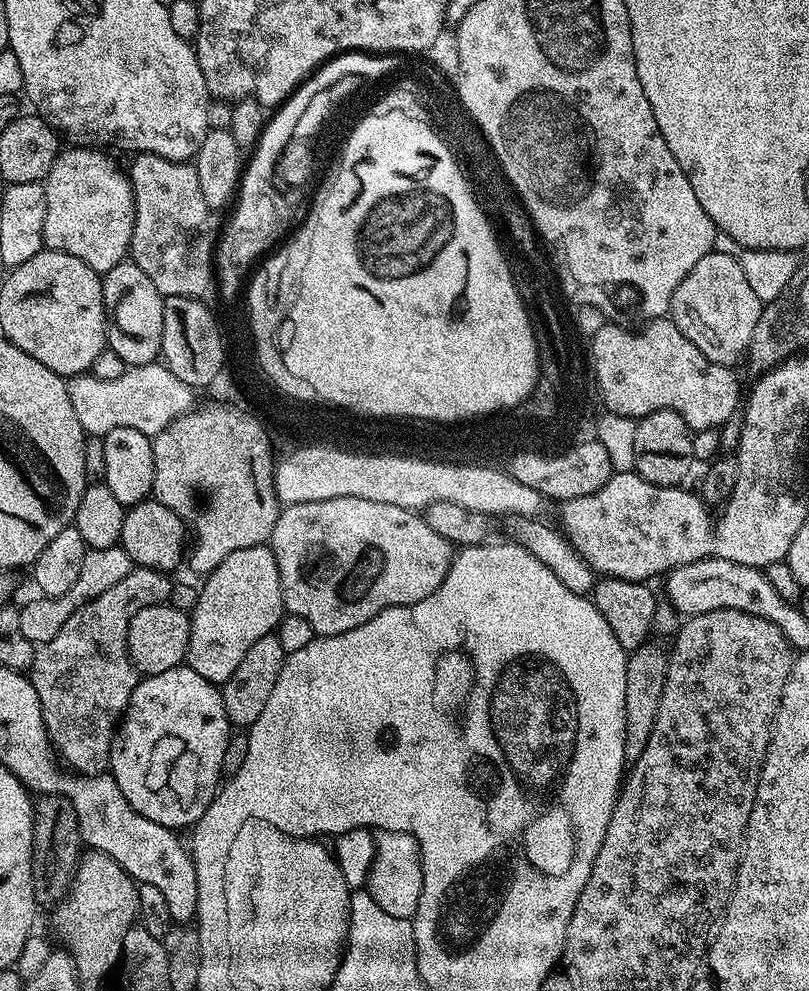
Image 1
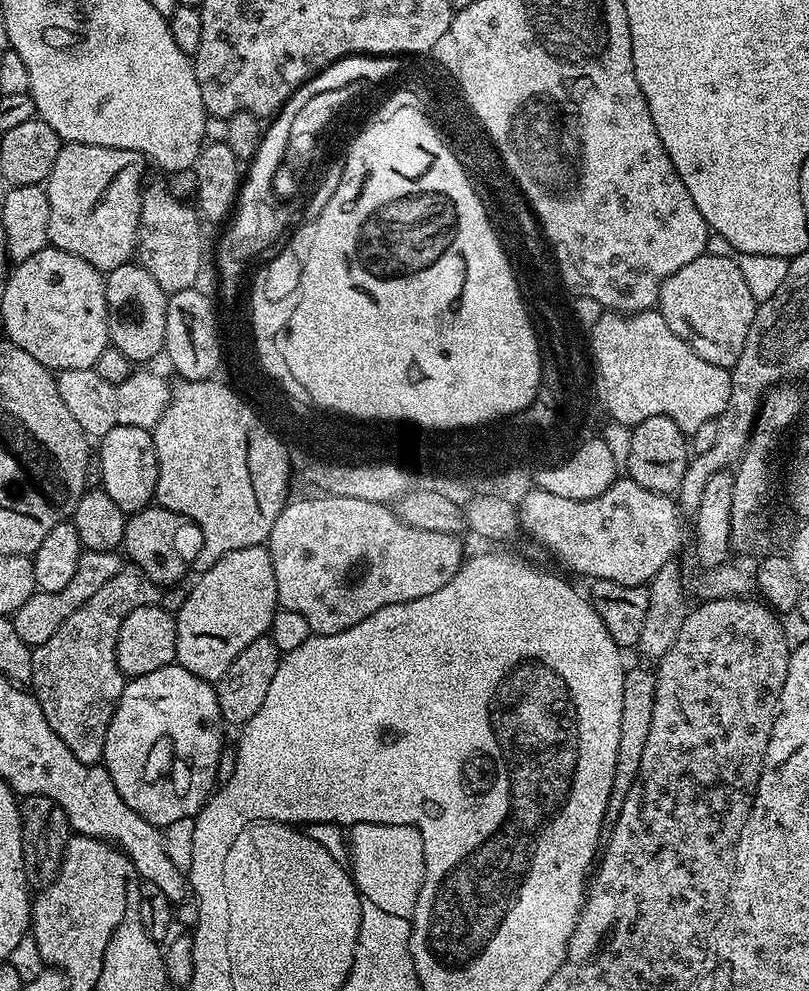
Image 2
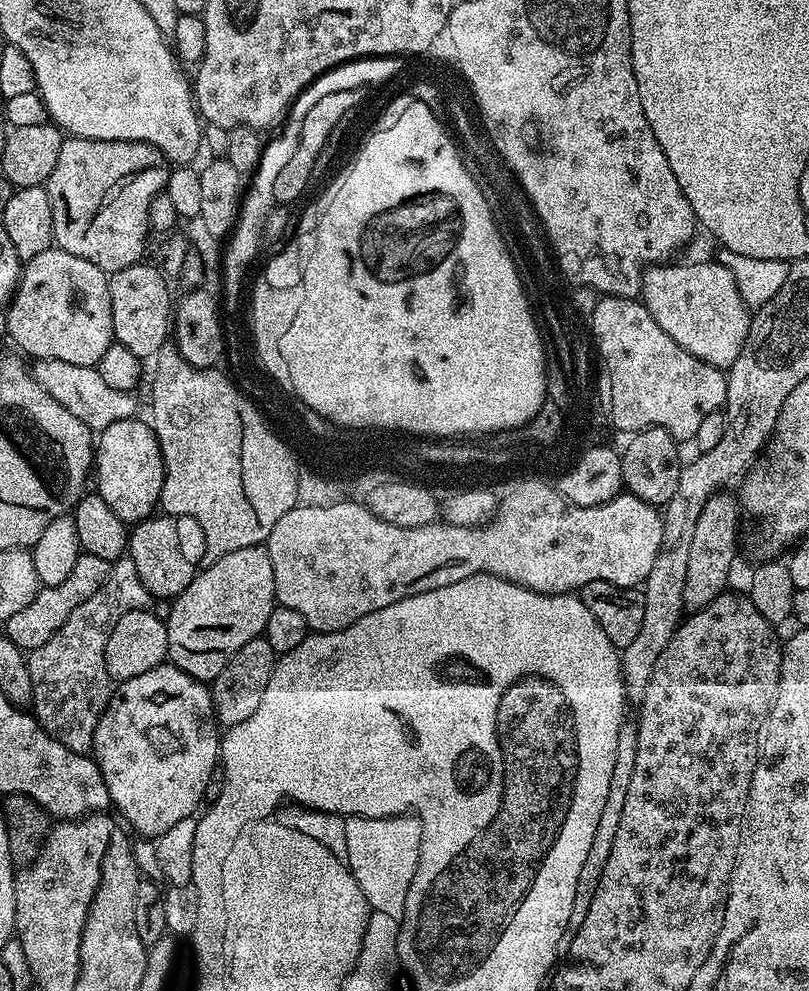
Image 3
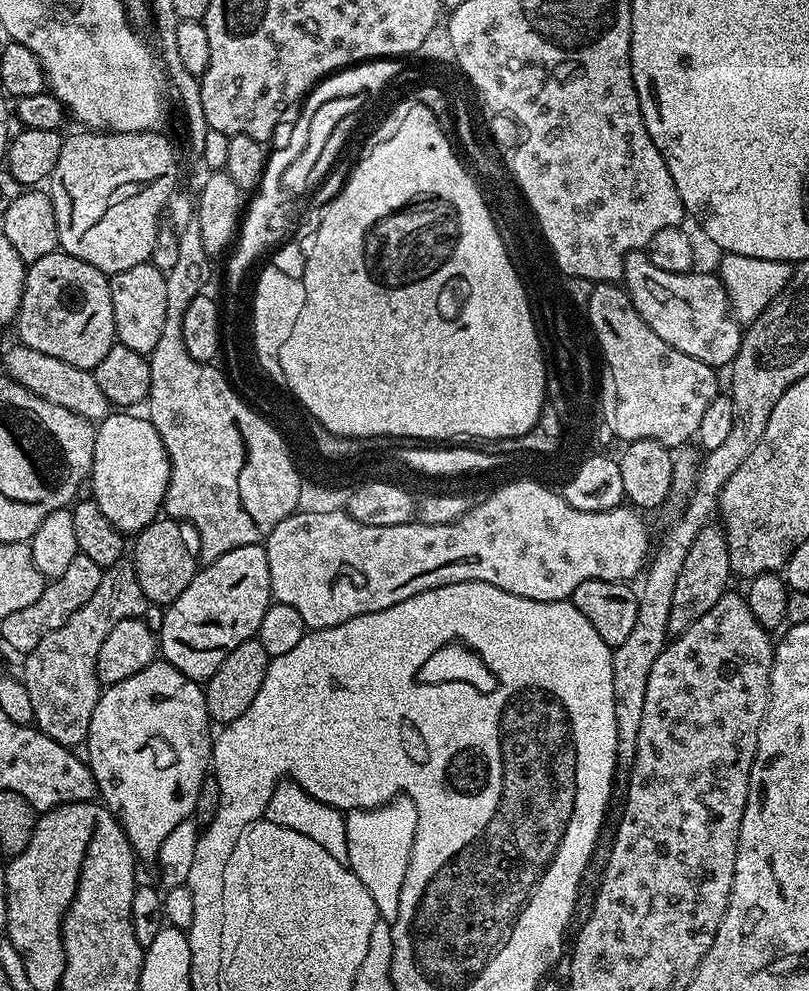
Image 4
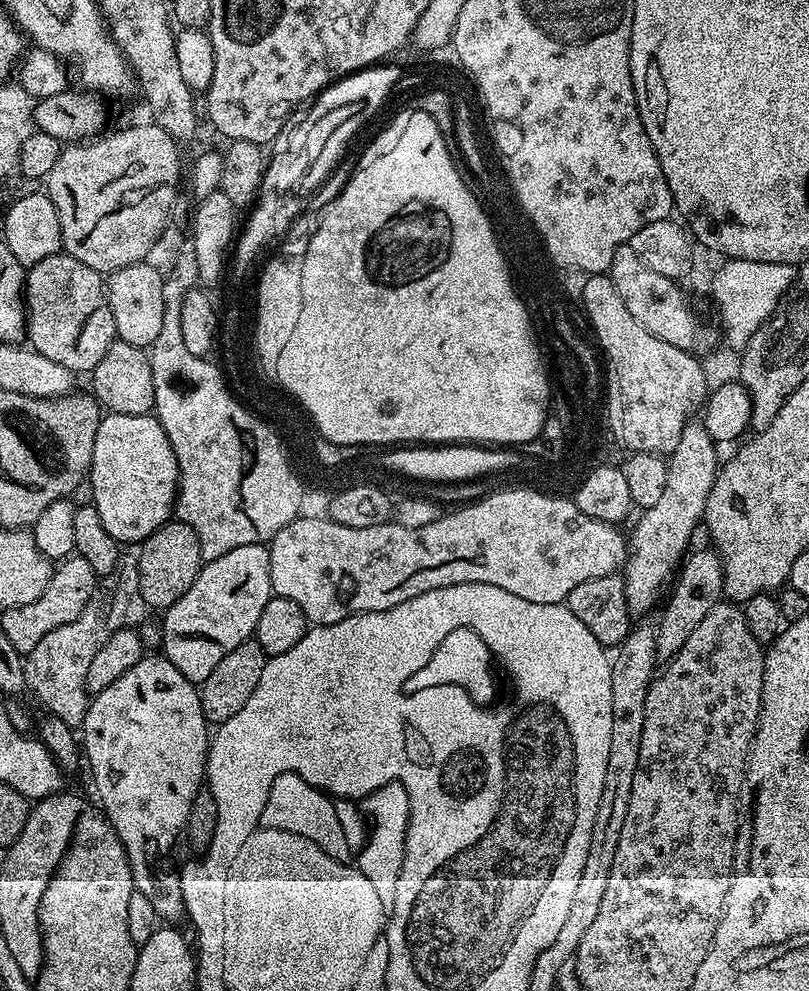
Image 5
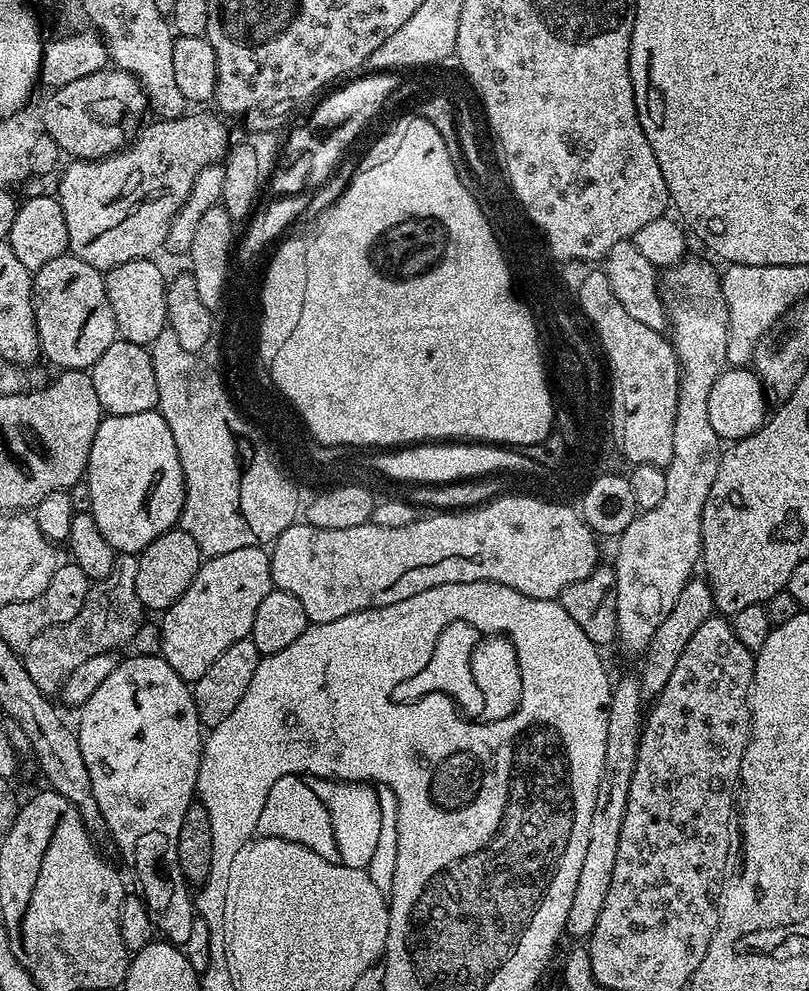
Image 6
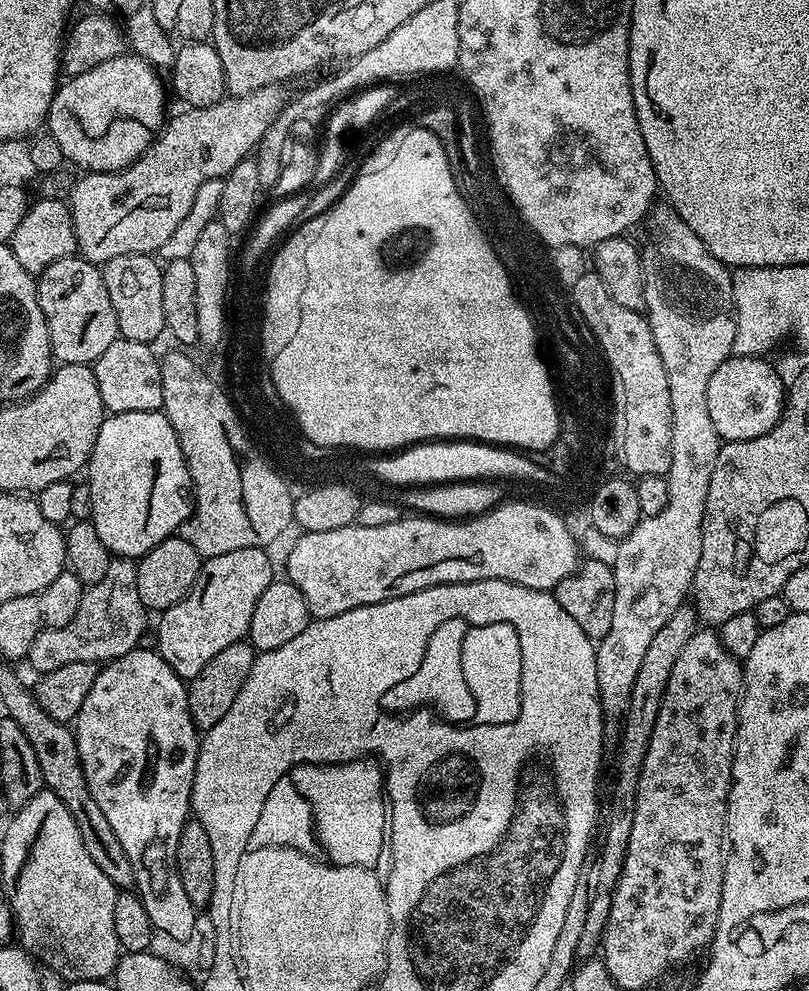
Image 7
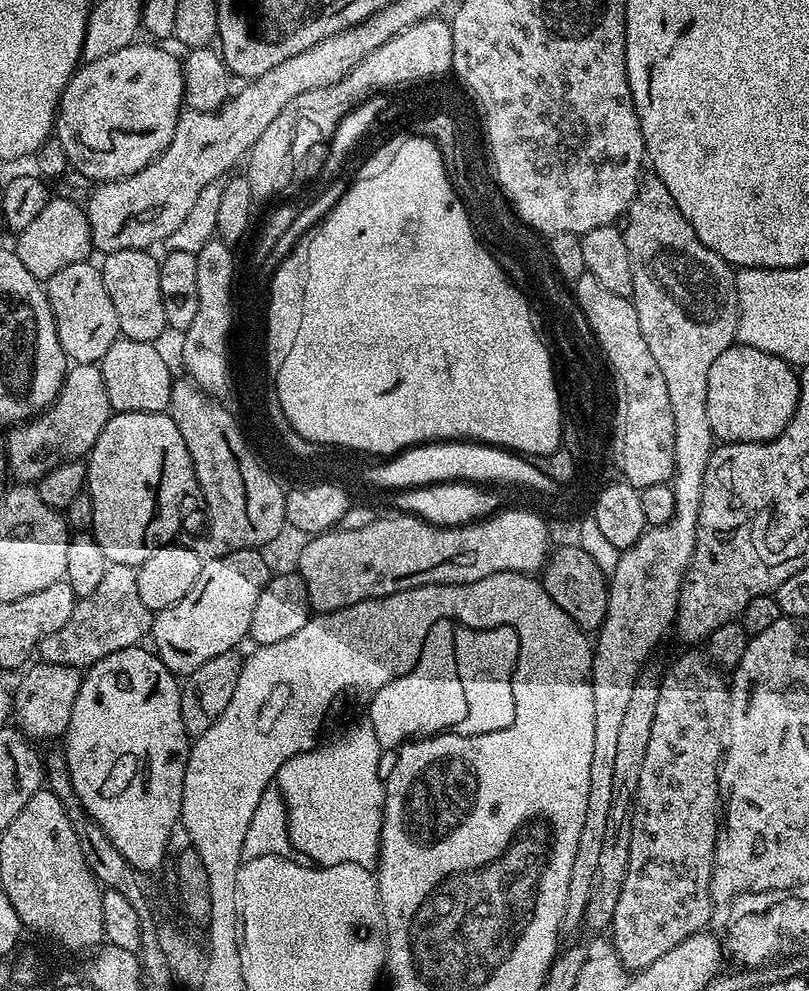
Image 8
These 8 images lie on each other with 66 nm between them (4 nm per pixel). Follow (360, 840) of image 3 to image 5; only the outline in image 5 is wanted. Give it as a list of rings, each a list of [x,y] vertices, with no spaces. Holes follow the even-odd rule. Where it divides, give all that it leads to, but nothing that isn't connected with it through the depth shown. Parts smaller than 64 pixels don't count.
[[[392,781],[377,785],[371,795],[361,799],[360,808],[366,813],[370,827],[364,847],[357,853],[356,866],[373,883],[384,910],[390,912],[397,892],[398,874],[401,873],[405,858],[405,834],[408,832],[410,814],[409,795],[401,783]]]

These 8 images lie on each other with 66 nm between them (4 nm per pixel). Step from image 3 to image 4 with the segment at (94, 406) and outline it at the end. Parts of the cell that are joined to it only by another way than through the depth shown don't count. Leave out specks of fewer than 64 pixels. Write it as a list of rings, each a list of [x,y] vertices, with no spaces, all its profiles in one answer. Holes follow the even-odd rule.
[[[17,343],[15,347],[5,354],[2,368],[11,380],[18,381],[27,392],[33,392],[46,402],[54,402],[54,406],[66,406],[66,410],[93,422],[99,422],[109,415],[110,405],[106,394],[98,390],[96,377],[89,369],[70,366],[70,362],[62,362],[62,358],[50,358],[50,354],[30,350],[22,343]]]

